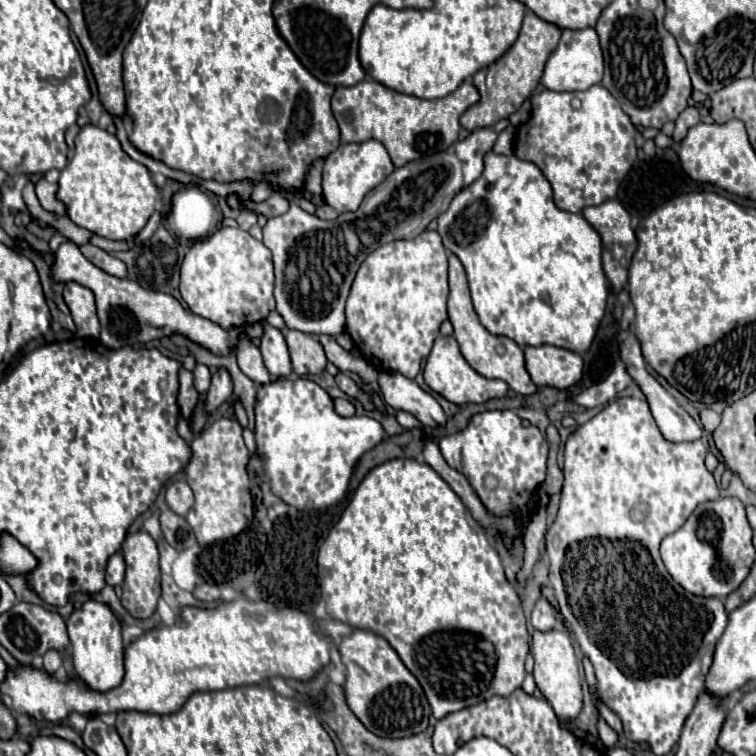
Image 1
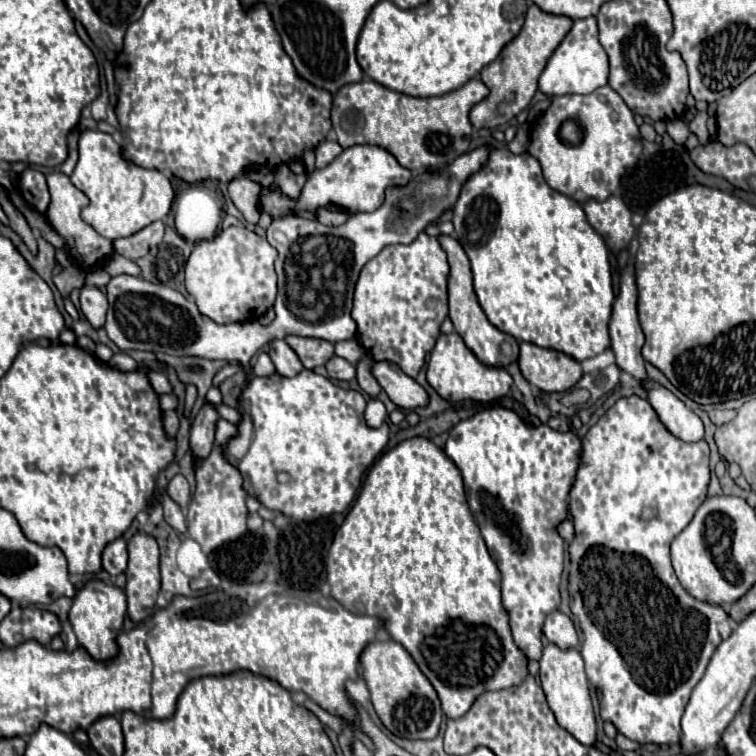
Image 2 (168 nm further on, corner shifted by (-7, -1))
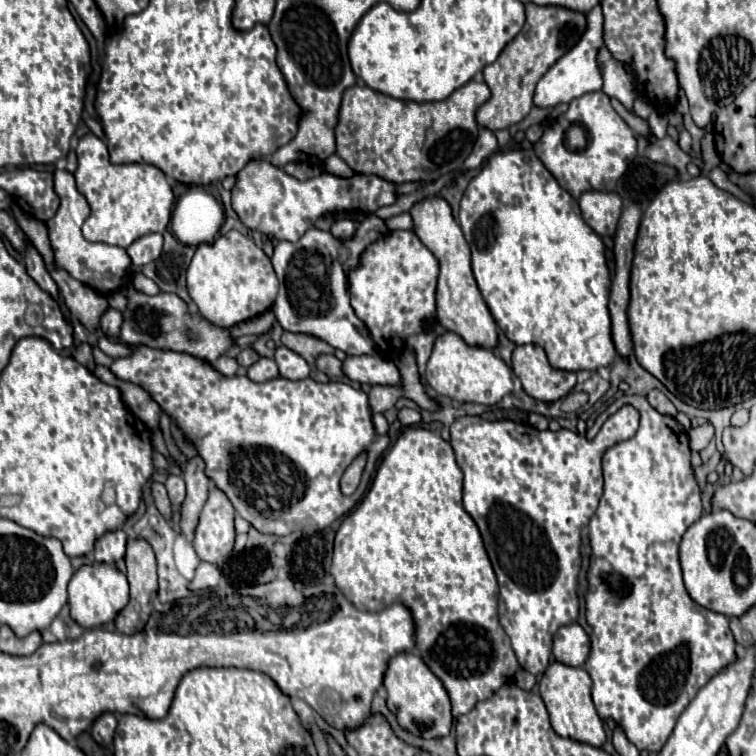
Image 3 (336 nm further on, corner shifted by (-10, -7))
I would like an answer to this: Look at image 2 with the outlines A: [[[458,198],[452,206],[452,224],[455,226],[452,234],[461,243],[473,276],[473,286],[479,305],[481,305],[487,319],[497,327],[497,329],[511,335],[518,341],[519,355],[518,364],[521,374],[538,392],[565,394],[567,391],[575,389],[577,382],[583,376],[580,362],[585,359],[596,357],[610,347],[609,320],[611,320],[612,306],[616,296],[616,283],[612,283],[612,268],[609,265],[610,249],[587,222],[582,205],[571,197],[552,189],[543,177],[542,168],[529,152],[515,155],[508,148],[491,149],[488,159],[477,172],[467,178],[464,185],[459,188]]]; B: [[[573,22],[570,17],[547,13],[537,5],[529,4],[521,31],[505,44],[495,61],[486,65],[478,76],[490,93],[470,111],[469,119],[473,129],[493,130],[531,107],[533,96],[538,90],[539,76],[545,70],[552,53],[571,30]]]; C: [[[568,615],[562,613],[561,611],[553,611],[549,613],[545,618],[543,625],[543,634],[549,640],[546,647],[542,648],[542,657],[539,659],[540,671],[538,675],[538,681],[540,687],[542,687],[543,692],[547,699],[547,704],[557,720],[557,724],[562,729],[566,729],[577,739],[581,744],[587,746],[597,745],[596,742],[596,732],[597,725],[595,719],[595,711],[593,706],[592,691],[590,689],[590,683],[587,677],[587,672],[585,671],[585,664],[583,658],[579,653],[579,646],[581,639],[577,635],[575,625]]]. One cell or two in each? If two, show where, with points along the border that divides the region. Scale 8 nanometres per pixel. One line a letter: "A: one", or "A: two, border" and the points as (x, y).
A: two, border (518, 342), (525, 340), (544, 348), (553, 348), (579, 362)
B: one
C: two, border (549, 642), (564, 649), (578, 648)

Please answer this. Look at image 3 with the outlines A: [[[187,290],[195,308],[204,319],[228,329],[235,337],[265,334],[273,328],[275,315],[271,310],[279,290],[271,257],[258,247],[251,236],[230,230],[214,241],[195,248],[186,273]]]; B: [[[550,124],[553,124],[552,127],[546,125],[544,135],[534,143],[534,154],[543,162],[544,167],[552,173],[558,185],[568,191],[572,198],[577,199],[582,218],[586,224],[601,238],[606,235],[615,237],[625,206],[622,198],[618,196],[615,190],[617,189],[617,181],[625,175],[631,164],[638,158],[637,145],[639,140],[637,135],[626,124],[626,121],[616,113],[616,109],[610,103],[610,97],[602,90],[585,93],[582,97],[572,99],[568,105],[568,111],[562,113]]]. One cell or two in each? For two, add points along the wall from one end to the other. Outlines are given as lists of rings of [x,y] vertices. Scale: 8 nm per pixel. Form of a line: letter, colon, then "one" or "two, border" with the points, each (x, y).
A: two, border (270, 310), (242, 320), (234, 324), (229, 330)
B: two, border (614, 192), (588, 190), (583, 192), (577, 200)

